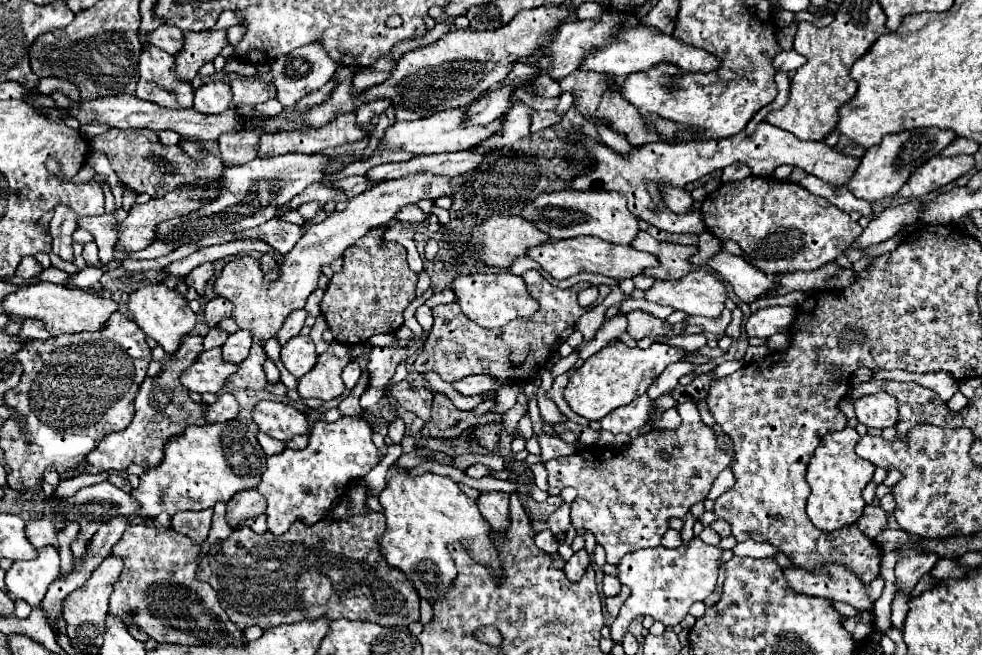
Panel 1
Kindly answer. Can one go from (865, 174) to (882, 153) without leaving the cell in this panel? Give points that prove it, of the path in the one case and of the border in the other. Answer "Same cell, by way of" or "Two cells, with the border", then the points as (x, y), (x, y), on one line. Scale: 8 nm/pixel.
Same cell, by way of (874, 165)

